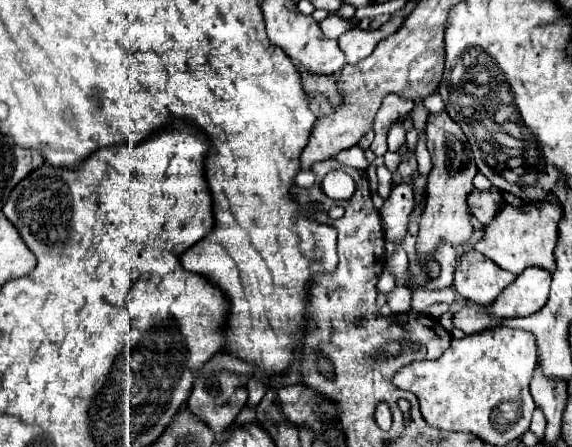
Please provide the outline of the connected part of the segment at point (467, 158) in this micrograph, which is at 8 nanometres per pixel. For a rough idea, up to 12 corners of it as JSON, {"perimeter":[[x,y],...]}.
{"perimeter":[[448,112],[428,116],[426,206],[416,242],[468,244],[476,162]]}

